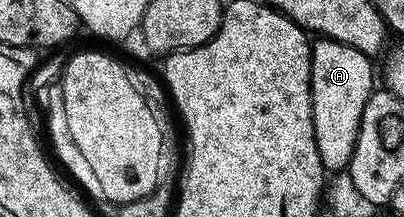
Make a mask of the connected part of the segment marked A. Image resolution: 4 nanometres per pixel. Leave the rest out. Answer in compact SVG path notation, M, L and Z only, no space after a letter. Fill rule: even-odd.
M316 37L311 44L311 107L317 152L323 161L324 171L346 171L359 139L361 120L368 113L367 101L371 89L377 86L377 70L372 59L366 58L357 48L334 38Z

